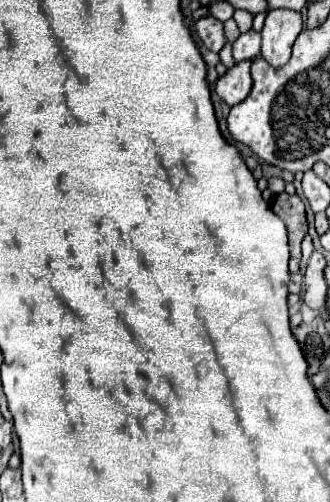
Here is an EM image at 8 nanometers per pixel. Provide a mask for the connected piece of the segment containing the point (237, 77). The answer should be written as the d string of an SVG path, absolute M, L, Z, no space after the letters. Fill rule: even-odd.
M249 61L235 63L233 67L227 69L223 77L217 79L215 93L229 105L241 103L251 91L251 73L249 73Z

